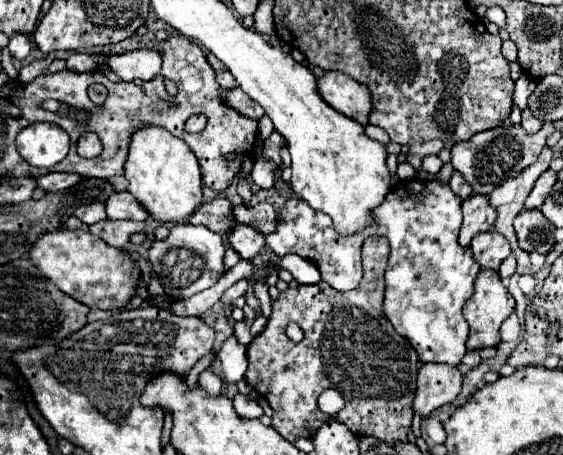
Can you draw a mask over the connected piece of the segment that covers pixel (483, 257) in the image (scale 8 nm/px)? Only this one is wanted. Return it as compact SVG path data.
M497 231L475 235L471 249L473 249L473 259L481 265L481 269L493 269L493 271L497 271L503 259L511 255L507 239L503 239L503 235L499 235Z

